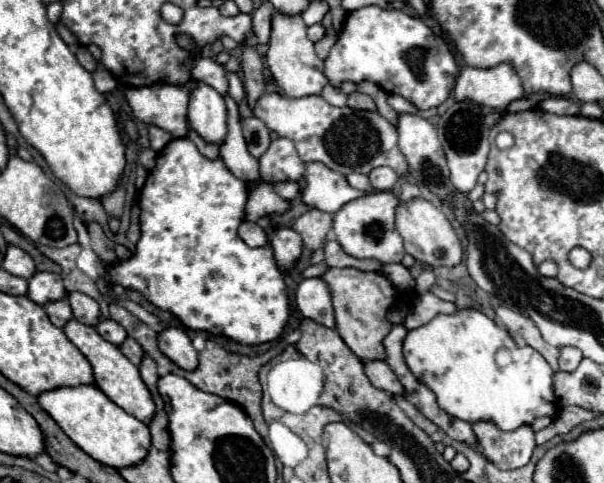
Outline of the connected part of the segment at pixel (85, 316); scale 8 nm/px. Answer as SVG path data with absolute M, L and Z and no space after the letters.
M68 292L66 300L72 306L72 314L78 322L96 326L96 320L100 320L100 308L98 308L96 300L92 300L90 296L86 296L82 292Z

